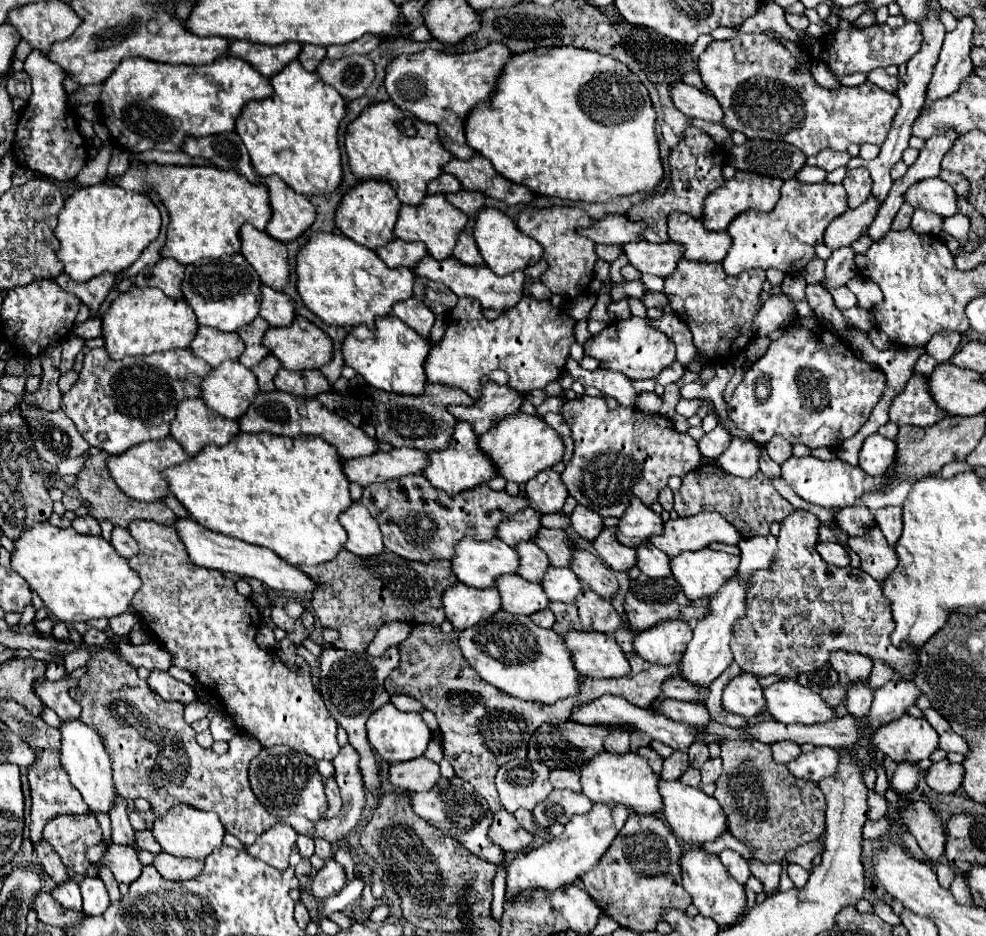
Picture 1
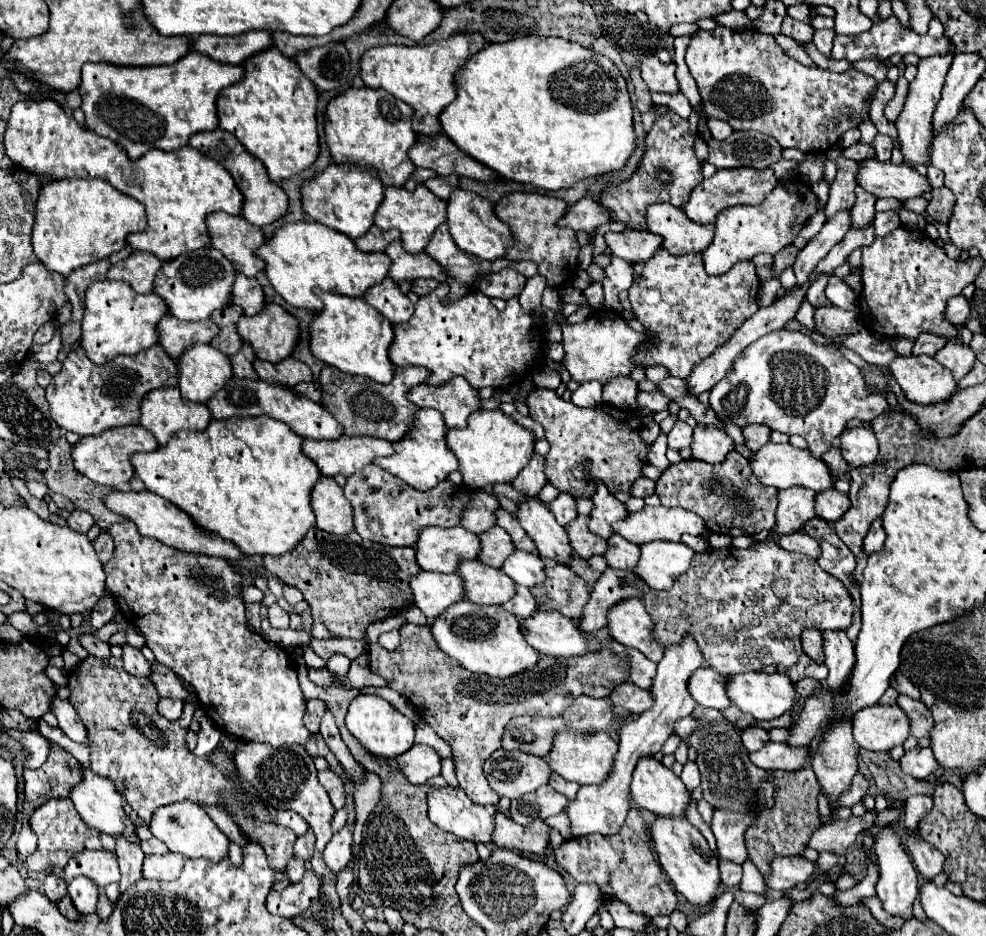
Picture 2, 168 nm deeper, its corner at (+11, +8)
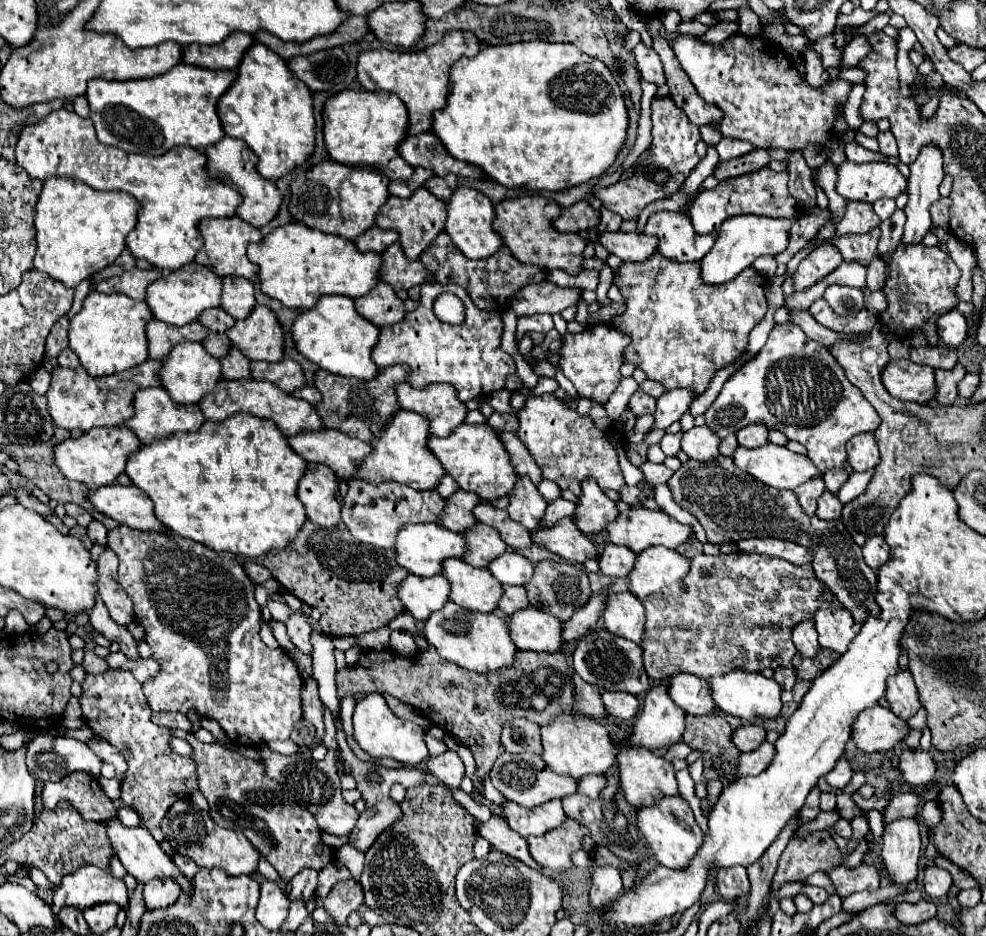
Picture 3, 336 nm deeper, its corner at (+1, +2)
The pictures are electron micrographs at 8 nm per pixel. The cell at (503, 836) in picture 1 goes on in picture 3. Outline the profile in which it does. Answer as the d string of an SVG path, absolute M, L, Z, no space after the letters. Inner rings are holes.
M567 818L561 826L549 830L539 838L527 838L531 856L553 872L565 872L573 868L571 854L583 848L583 838L589 834L577 820Z

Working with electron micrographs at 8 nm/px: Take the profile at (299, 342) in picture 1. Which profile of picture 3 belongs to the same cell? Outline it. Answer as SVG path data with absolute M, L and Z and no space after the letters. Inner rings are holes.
M257 304L251 314L237 320L229 330L227 338L251 360L279 362L283 358L283 332L275 314Z

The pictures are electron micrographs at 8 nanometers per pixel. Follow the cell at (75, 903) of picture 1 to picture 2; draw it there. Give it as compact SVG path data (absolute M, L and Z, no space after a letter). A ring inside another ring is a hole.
M63 896L63 898L57 902L57 908L59 908L59 912L61 912L63 916L67 916L67 918L71 918L71 920L79 918L79 912L75 912L75 906L71 904L71 898L69 898L69 896Z

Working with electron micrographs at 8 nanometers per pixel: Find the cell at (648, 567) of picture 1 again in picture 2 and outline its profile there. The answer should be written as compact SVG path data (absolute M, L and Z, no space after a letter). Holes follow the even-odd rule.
M613 534L609 540L609 550L605 554L607 564L611 568L619 568L619 570L633 570L639 564L641 558L641 550L637 544L627 542L625 538L621 538L619 534Z

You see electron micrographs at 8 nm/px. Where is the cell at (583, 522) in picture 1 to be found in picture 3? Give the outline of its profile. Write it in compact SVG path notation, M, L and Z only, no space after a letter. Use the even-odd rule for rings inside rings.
M557 498L557 500L553 500L553 502L547 504L547 510L545 510L541 522L543 522L543 526L551 528L551 526L555 526L561 518L571 516L573 510L575 510L575 504L573 504L573 502L567 502L567 500L563 500L563 498Z

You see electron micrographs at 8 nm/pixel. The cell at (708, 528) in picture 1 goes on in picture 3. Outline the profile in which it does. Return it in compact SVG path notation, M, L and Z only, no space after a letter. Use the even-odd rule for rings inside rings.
M633 508L627 512L619 512L619 516L607 524L607 534L611 544L627 546L635 554L649 546L665 546L677 548L693 530L685 524L679 524L675 518L667 516L661 510L645 510Z

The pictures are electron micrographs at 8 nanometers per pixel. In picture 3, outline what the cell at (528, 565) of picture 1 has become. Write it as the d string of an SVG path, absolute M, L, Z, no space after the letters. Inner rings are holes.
M477 522L469 530L465 530L463 538L465 538L463 560L477 568L485 568L487 562L491 562L491 558L495 558L497 554L503 554L507 550L505 542L501 542L501 536L497 534L497 530L493 530L491 526L485 526L481 522Z

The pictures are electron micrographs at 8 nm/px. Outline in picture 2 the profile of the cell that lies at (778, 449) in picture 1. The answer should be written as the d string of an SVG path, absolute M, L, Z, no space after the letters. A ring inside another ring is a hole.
M749 424L743 428L743 434L745 434L747 448L751 448L755 452L771 440L771 428L767 428L763 424Z

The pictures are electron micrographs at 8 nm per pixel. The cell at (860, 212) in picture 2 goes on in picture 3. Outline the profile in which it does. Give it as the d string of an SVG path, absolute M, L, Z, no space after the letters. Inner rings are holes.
M879 228L871 230L869 234L851 234L851 236L833 236L824 241L835 246L845 262L857 262L861 266L869 266L873 258L877 258L877 240L879 240Z

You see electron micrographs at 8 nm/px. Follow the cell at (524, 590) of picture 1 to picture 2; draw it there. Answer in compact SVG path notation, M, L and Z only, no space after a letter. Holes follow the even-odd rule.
M465 560L463 568L459 568L459 576L463 576L467 600L473 604L501 606L515 596L515 582L503 570L479 560Z

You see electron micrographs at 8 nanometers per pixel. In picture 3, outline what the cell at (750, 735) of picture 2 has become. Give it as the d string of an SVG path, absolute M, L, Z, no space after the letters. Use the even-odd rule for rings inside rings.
M751 724L733 730L733 736L731 736L731 742L733 742L741 752L755 750L763 740L765 740L765 730L763 730L761 726L751 726Z

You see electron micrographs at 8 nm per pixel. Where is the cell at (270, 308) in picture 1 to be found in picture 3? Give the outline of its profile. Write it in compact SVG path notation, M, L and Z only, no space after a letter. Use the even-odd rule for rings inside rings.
M225 278L223 288L221 288L221 304L219 306L235 320L249 316L249 312L255 306L253 284L245 278Z

